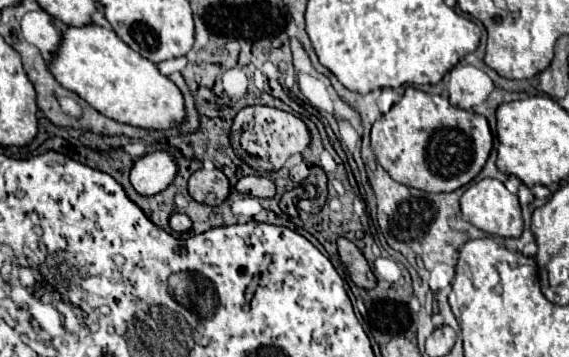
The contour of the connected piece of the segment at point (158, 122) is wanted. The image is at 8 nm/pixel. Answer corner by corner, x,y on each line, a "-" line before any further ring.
85,24
85,26
69,26
63,32
63,40
49,60
49,72
55,76
55,80
81,96
89,106
93,106
97,112
139,128
153,128
153,130
165,130
165,128
175,128
185,120
185,110
183,110
183,94
179,88
163,74
159,74
157,66
143,58
141,54
133,52
113,30
105,30
97,24

